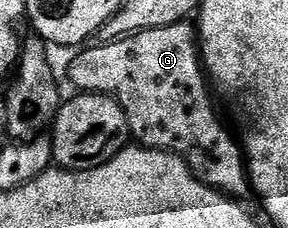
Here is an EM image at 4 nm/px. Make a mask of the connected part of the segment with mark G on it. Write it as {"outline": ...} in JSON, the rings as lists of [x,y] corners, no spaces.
{"outline":[[[190,21],[169,24],[165,28],[142,30],[112,42],[100,41],[98,45],[88,45],[80,49],[76,53],[80,54],[72,60],[71,67],[67,70],[72,84],[76,86],[74,88],[76,91],[106,94],[119,109],[125,112],[130,137],[138,145],[145,146],[148,150],[166,150],[168,154],[182,158],[191,173],[211,189],[227,196],[248,193],[249,175],[245,155],[238,141],[227,142],[227,134],[223,131],[214,108],[211,107],[213,94],[201,65],[197,34]]]}

